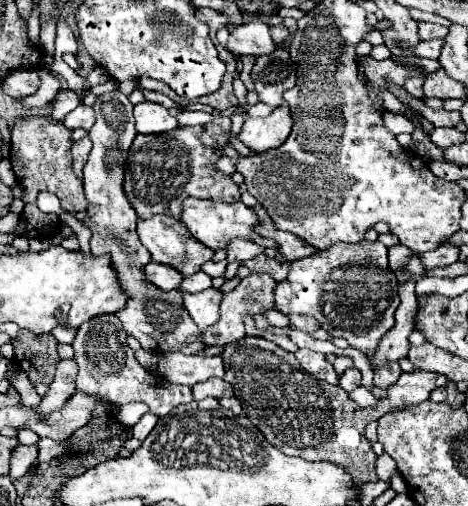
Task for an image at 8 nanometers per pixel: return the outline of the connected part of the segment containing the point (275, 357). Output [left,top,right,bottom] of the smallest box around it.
[224,338,448,486]

